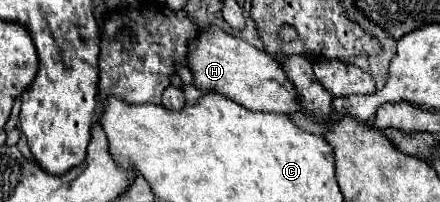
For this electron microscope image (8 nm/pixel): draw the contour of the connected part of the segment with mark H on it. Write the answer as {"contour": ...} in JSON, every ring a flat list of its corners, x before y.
{"contour":[[218,26,206,28,202,36,192,42,190,48,192,50,188,56,188,64,194,74,194,86,202,92,218,92,222,96,228,96,230,100,236,100,244,108,260,112,292,114,304,110,298,102,296,88,294,84,290,84,280,62,264,50,226,34]]}

